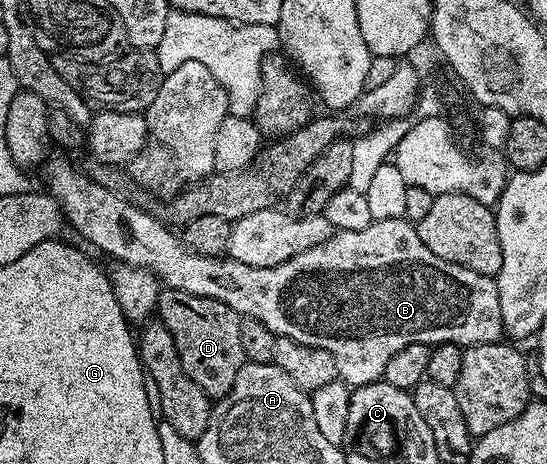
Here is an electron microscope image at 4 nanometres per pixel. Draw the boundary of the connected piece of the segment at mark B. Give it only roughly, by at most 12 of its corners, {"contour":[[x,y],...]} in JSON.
{"contour":[[52,155],[93,247],[329,350],[348,386],[405,346],[504,339],[494,279],[406,218],[277,266],[191,252]]}

